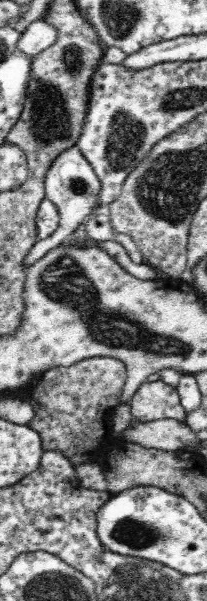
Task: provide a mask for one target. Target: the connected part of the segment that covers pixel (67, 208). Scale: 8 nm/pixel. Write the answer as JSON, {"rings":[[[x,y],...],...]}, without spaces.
{"rings":[[[78,145],[66,149],[64,153],[60,153],[56,157],[52,167],[48,169],[48,173],[44,181],[45,194],[58,210],[59,226],[52,235],[47,238],[38,239],[36,245],[30,249],[28,253],[26,267],[34,265],[39,257],[42,257],[49,249],[56,247],[62,242],[69,240],[78,225],[84,224],[85,220],[92,214],[98,212],[102,208],[100,205],[100,193],[102,193],[102,180],[98,178],[92,164],[84,157]]]}

